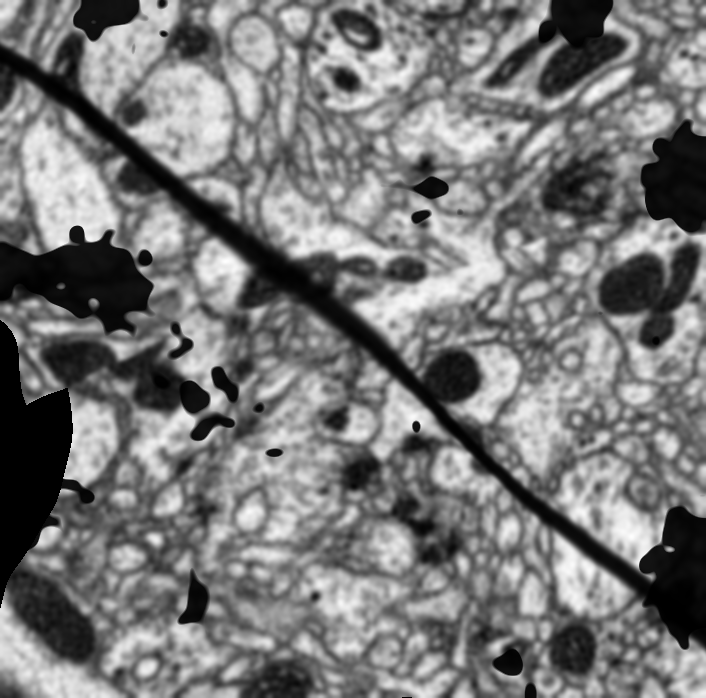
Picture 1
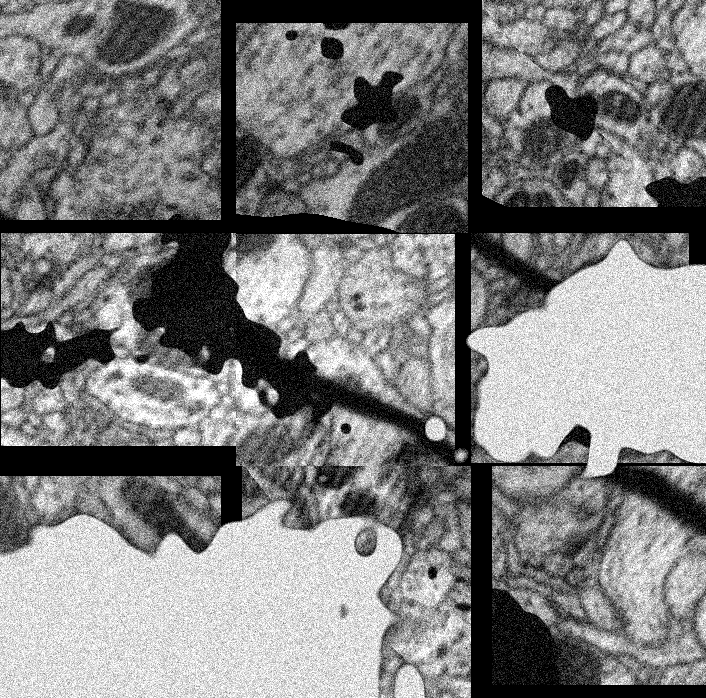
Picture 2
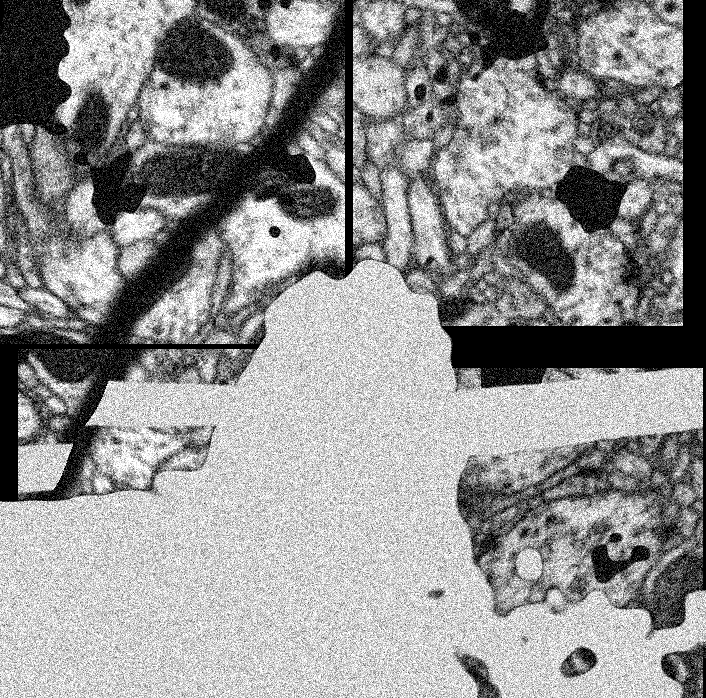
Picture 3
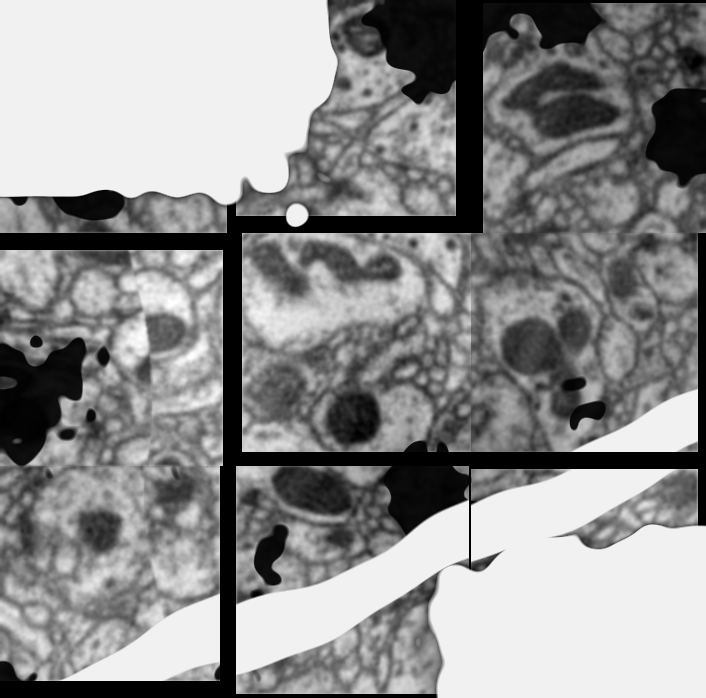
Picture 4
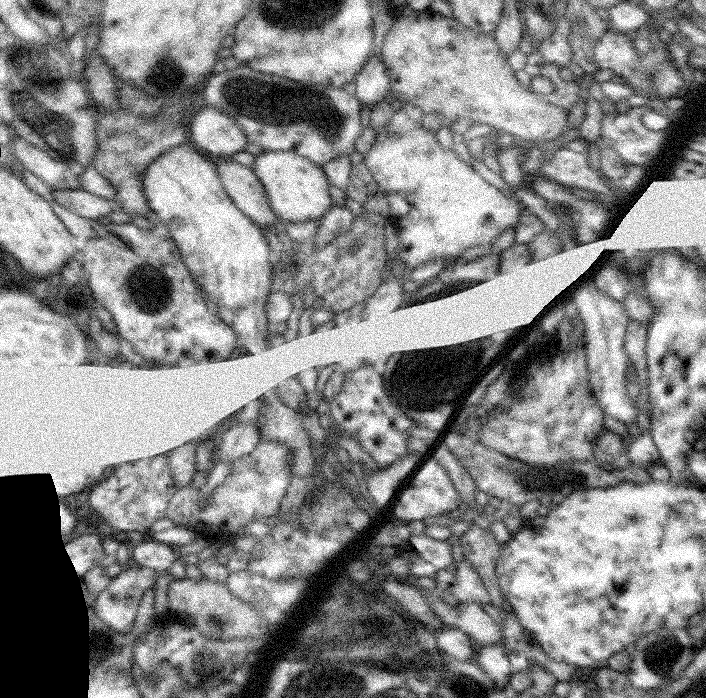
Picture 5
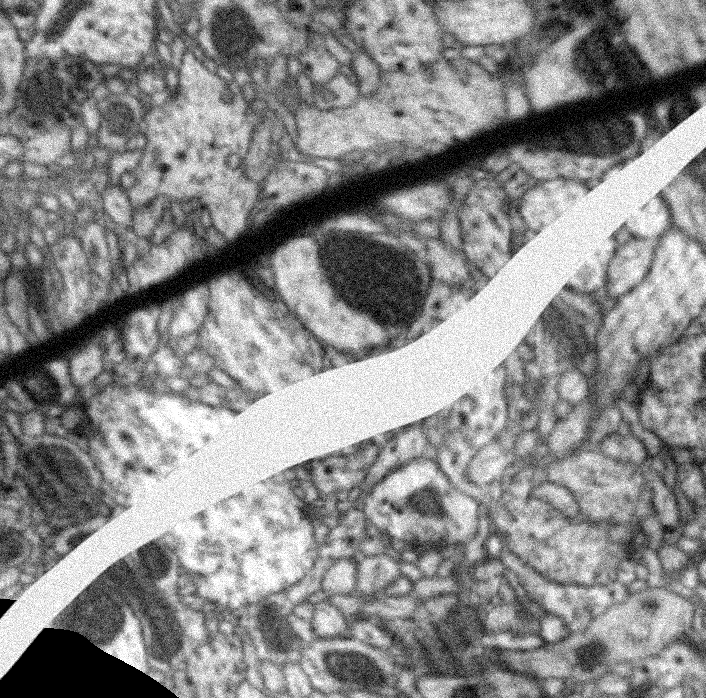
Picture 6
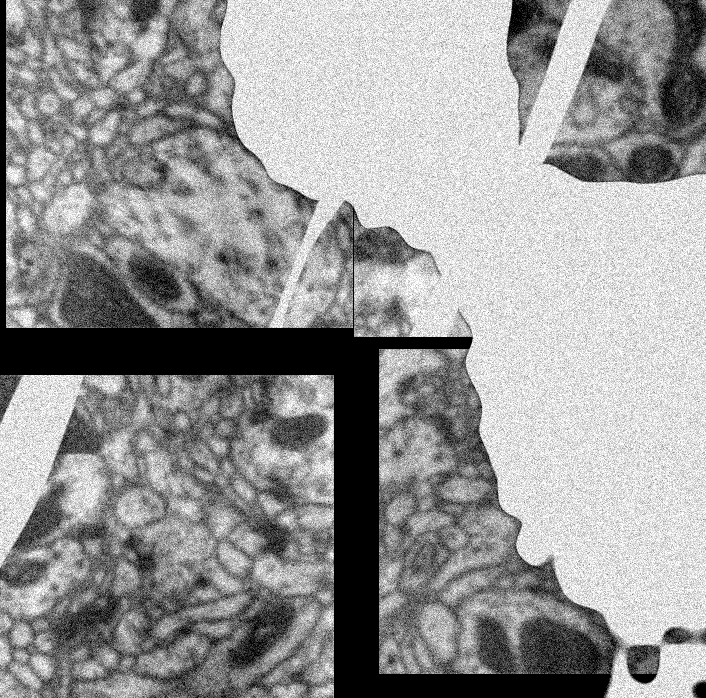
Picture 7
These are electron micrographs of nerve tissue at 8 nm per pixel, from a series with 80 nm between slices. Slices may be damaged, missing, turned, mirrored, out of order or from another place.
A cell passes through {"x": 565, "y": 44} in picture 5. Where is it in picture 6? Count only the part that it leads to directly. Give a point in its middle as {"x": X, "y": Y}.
{"x": 319, "y": 65}

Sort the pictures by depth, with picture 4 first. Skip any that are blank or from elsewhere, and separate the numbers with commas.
4, 1, 7, 2, 3, 6, 5

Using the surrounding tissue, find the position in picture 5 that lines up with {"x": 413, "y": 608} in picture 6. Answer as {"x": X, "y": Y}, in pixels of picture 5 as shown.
{"x": 419, "y": 602}

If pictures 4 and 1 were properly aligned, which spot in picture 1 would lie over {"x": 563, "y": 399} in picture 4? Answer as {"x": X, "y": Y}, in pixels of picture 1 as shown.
{"x": 655, "y": 329}

